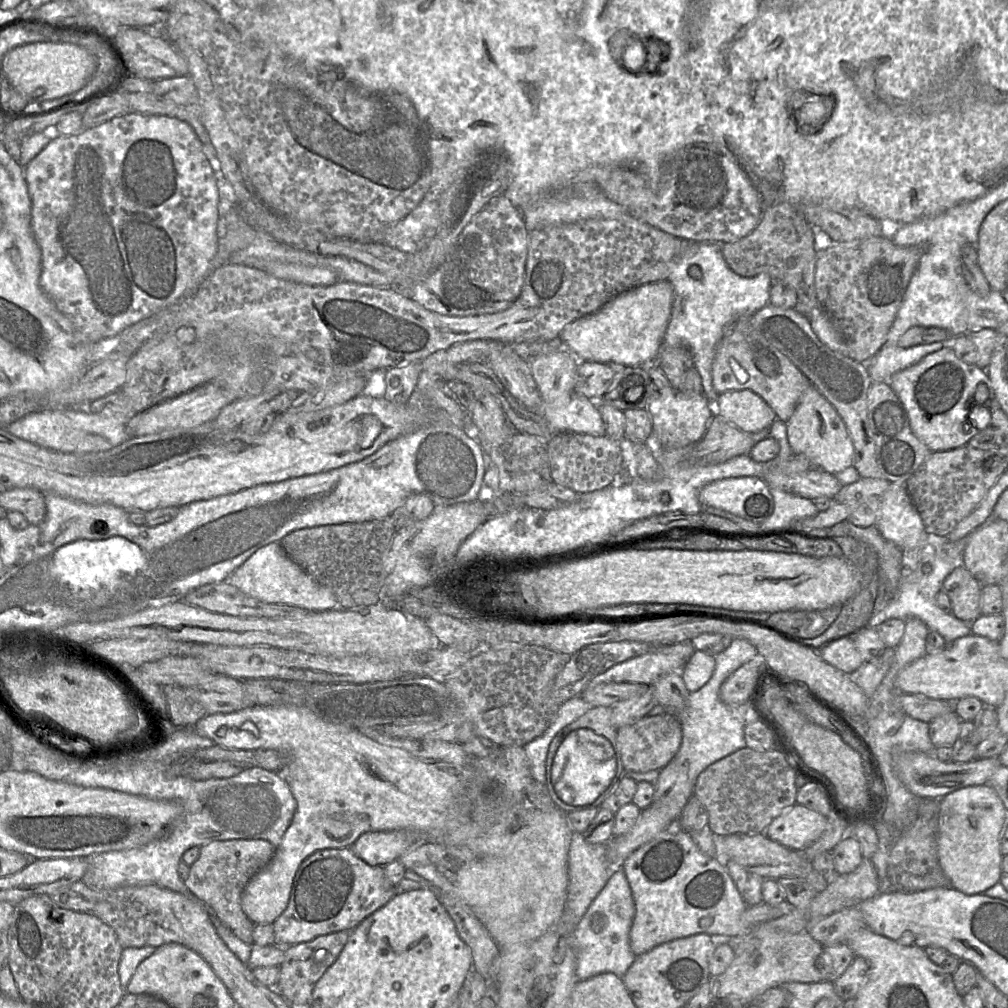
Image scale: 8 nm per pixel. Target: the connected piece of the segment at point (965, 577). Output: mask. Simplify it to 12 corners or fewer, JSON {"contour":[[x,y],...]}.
{"contour":[[963,565],[942,585],[953,615],[981,615],[981,588]]}

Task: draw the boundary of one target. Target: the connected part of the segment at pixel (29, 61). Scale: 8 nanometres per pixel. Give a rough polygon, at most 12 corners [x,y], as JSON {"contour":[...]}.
{"contour":[[44,40],[10,50],[1,70],[46,101],[79,90],[96,62],[80,45]]}

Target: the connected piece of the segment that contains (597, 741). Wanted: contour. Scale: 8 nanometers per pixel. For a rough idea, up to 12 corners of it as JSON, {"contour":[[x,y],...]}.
{"contour":[[592,730],[570,734],[551,778],[568,805],[611,785],[616,752]]}

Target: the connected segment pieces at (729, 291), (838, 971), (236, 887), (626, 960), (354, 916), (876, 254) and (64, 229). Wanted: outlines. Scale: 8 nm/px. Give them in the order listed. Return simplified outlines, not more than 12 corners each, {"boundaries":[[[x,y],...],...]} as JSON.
{"boundaries":[[[687,242],[667,280],[662,347],[686,347],[714,406],[715,350],[770,302],[767,273],[728,266],[723,243]],[[847,944],[823,947],[817,968],[834,982],[856,957]],[[262,839],[200,847],[183,883],[214,918],[251,944],[249,880],[275,850]],[[622,868],[573,931],[575,974],[621,978],[635,959]],[[350,847],[299,866],[275,945],[352,931],[398,893]],[[882,235],[817,254],[847,357],[883,347],[921,255]],[[129,112],[24,167],[40,285],[95,344],[218,248],[187,122]]]}

